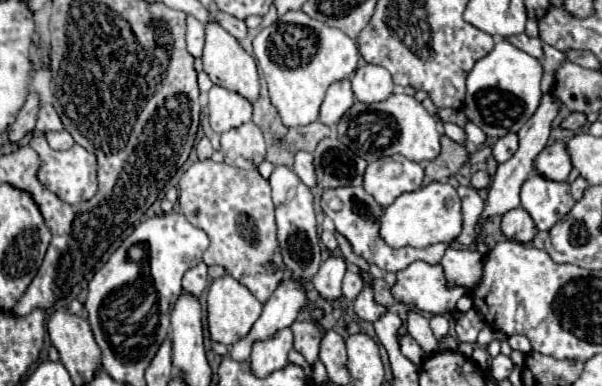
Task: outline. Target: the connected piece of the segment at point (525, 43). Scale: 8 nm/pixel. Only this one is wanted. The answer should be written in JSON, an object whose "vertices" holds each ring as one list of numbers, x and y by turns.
{"vertices":[[525,33,513,35,513,37,505,37,505,39,507,39,511,45,517,45,517,49,521,49,521,51,525,51,525,53,529,53,529,55,531,55,531,51,533,51,533,57,543,59,541,39,531,39,531,37,527,37]]}

